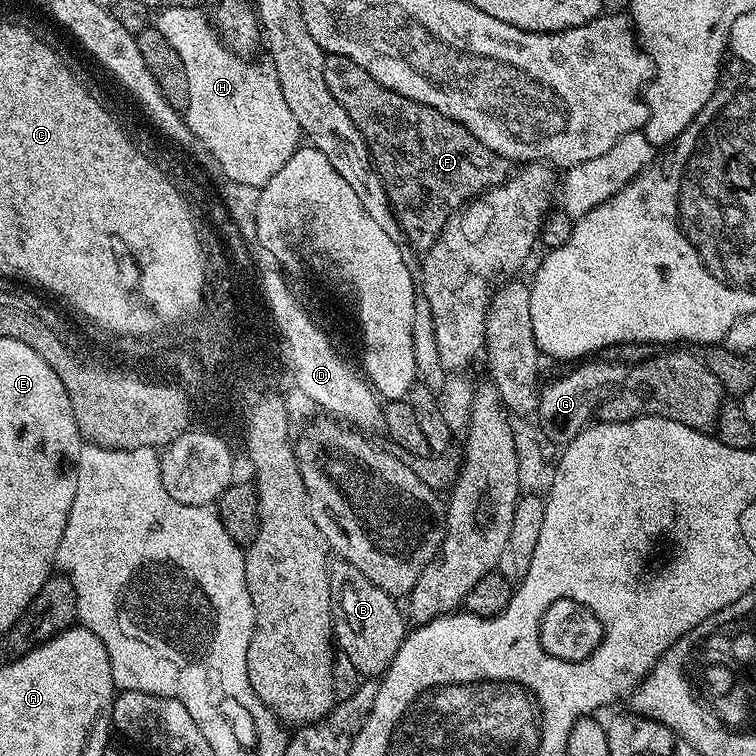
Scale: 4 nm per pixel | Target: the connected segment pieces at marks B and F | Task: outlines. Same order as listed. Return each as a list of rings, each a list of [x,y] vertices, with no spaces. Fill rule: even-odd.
[[[336,562],[328,569],[330,574],[330,602],[332,603],[332,634],[337,649],[358,669],[361,677],[379,678],[384,675],[394,654],[402,646],[406,635],[405,613],[397,601],[386,590],[374,586],[362,570]]]
[[[328,54],[324,57],[322,71],[324,71],[326,77],[326,86],[330,86],[330,94],[334,94],[334,98],[338,98],[342,110],[346,110],[346,114],[350,114],[350,118],[356,123],[358,130],[364,135],[364,140],[368,143],[368,151],[372,154],[372,163],[376,165],[376,171],[384,179],[384,189],[388,192],[388,202],[395,219],[398,221],[398,228],[400,224],[405,238],[414,247],[420,248],[419,250],[427,250],[436,241],[438,234],[442,230],[442,226],[447,222],[453,210],[459,209],[465,202],[479,196],[485,188],[492,188],[494,185],[501,184],[501,182],[508,179],[510,175],[510,161],[505,156],[500,156],[494,150],[482,146],[482,142],[478,142],[478,138],[474,138],[474,134],[470,134],[470,130],[466,130],[466,126],[462,126],[458,122],[446,118],[446,114],[442,114],[422,102],[414,102],[410,98],[406,98],[402,94],[398,94],[394,90],[382,86],[377,80],[370,78],[370,74],[366,70],[362,70],[362,66],[358,66],[358,62],[350,62],[350,58],[346,58],[345,56]]]

